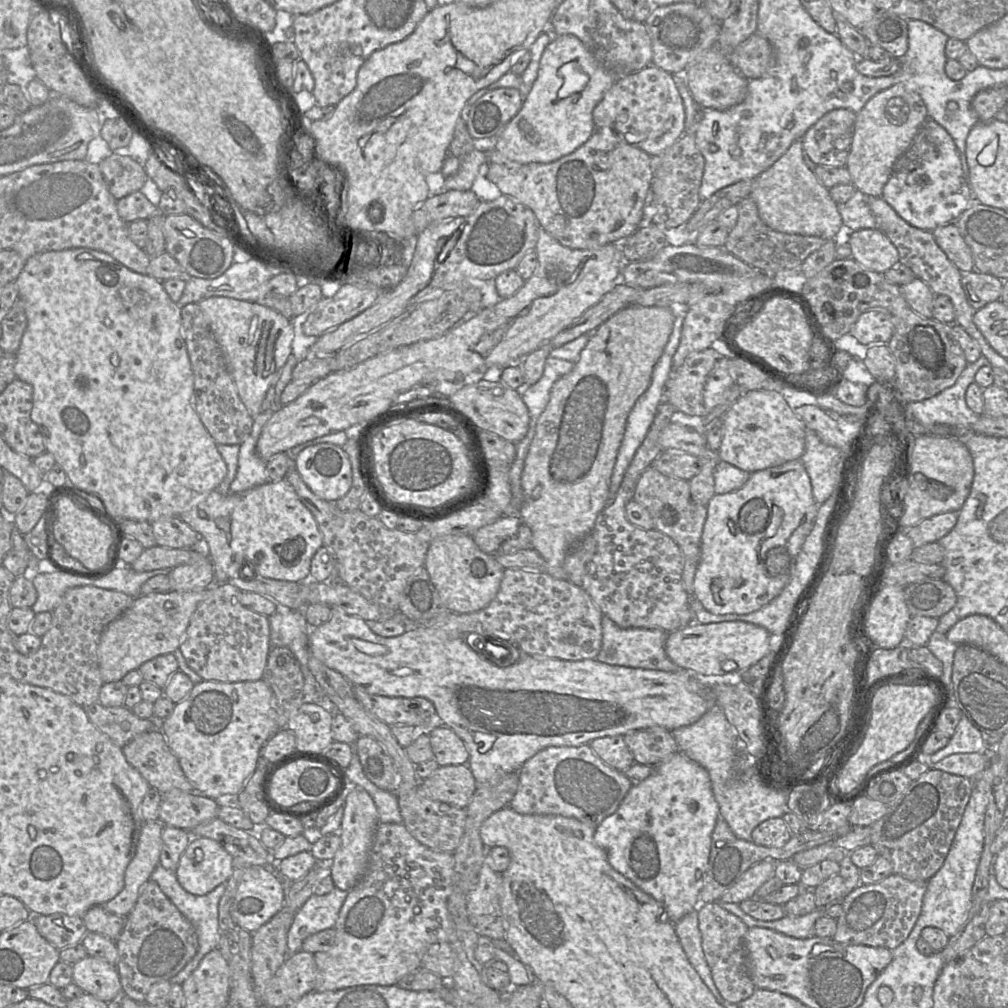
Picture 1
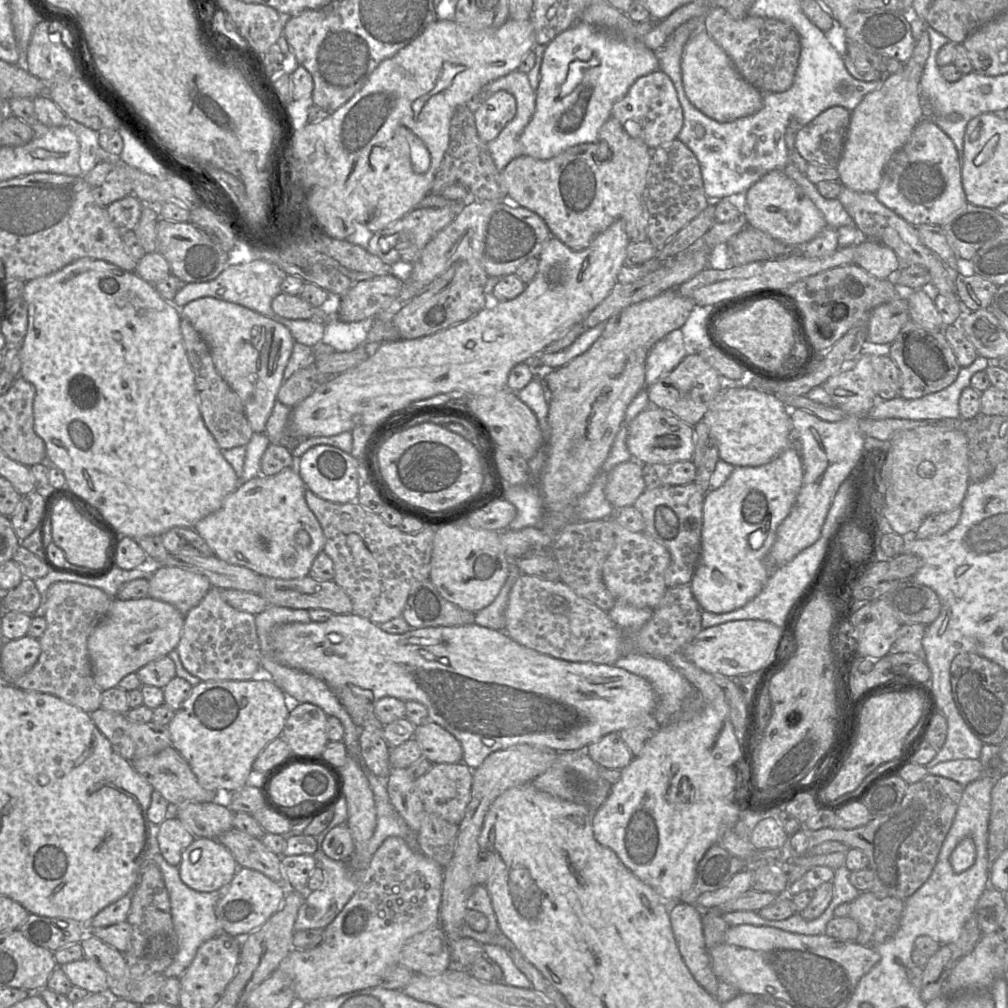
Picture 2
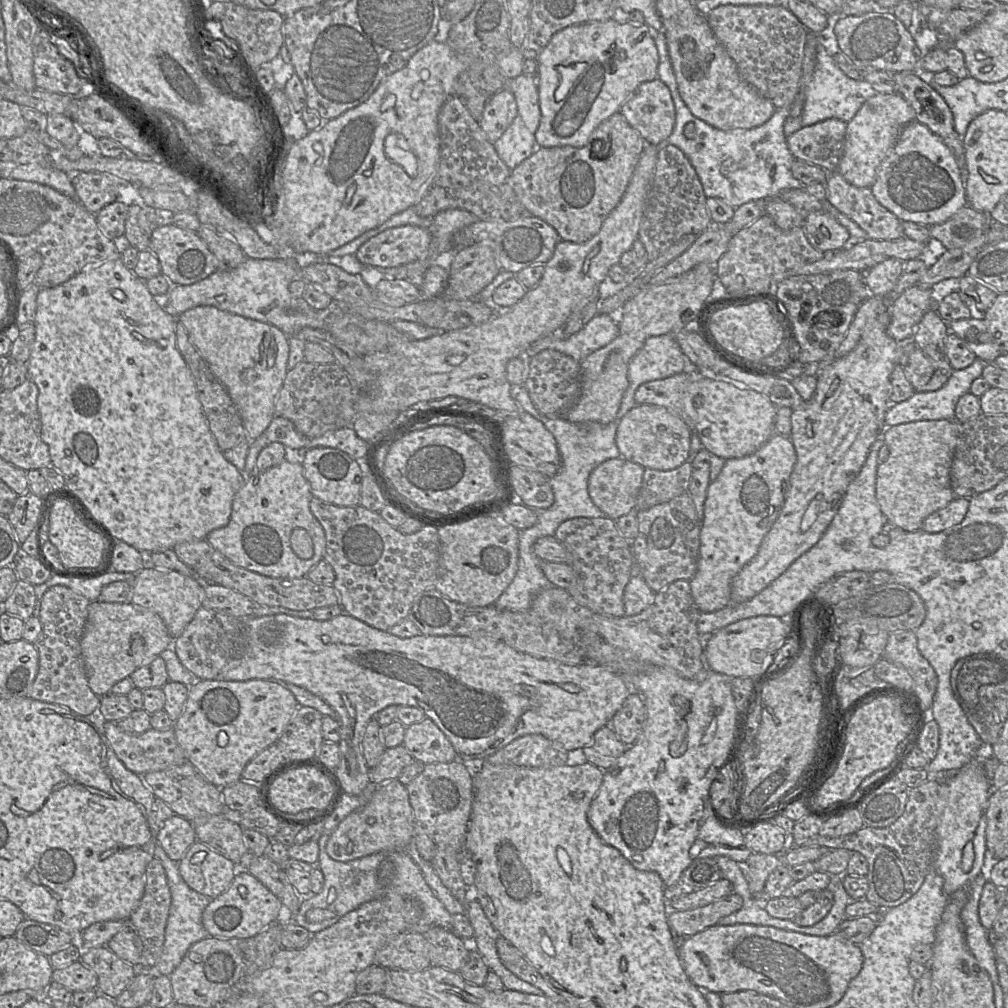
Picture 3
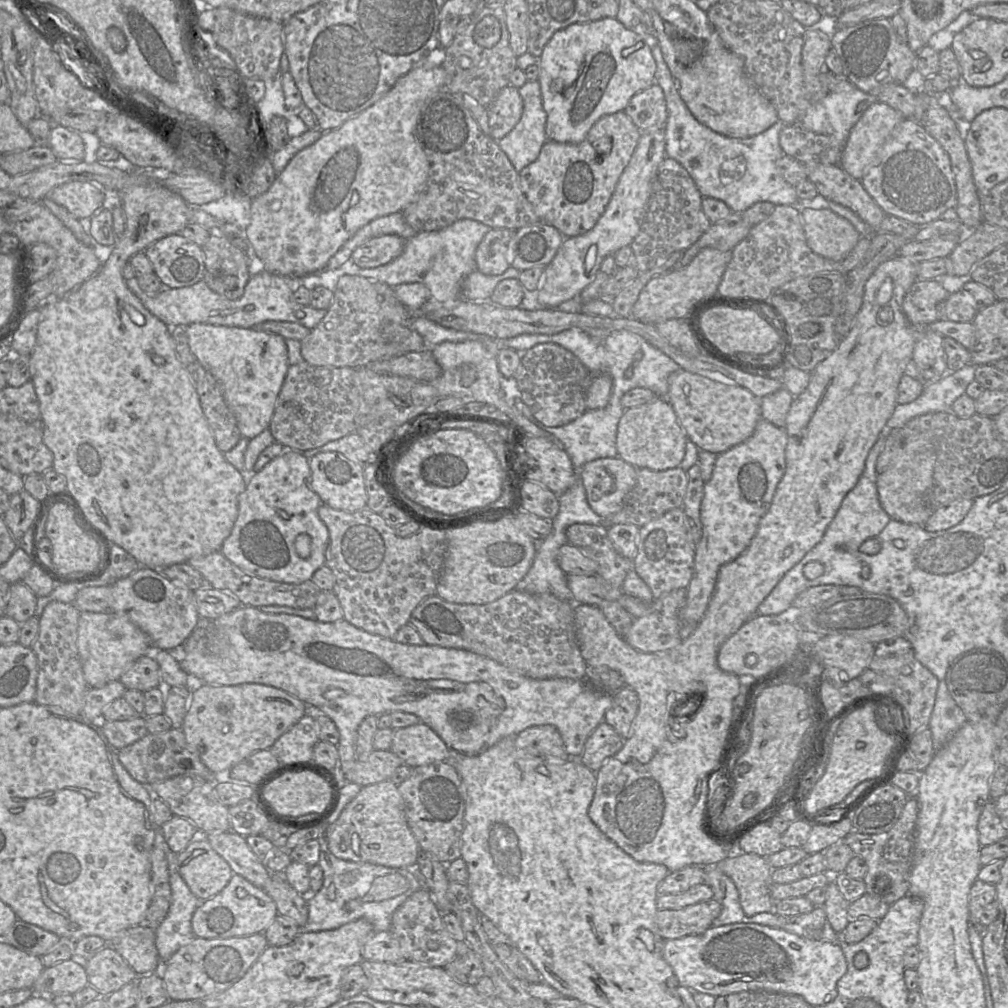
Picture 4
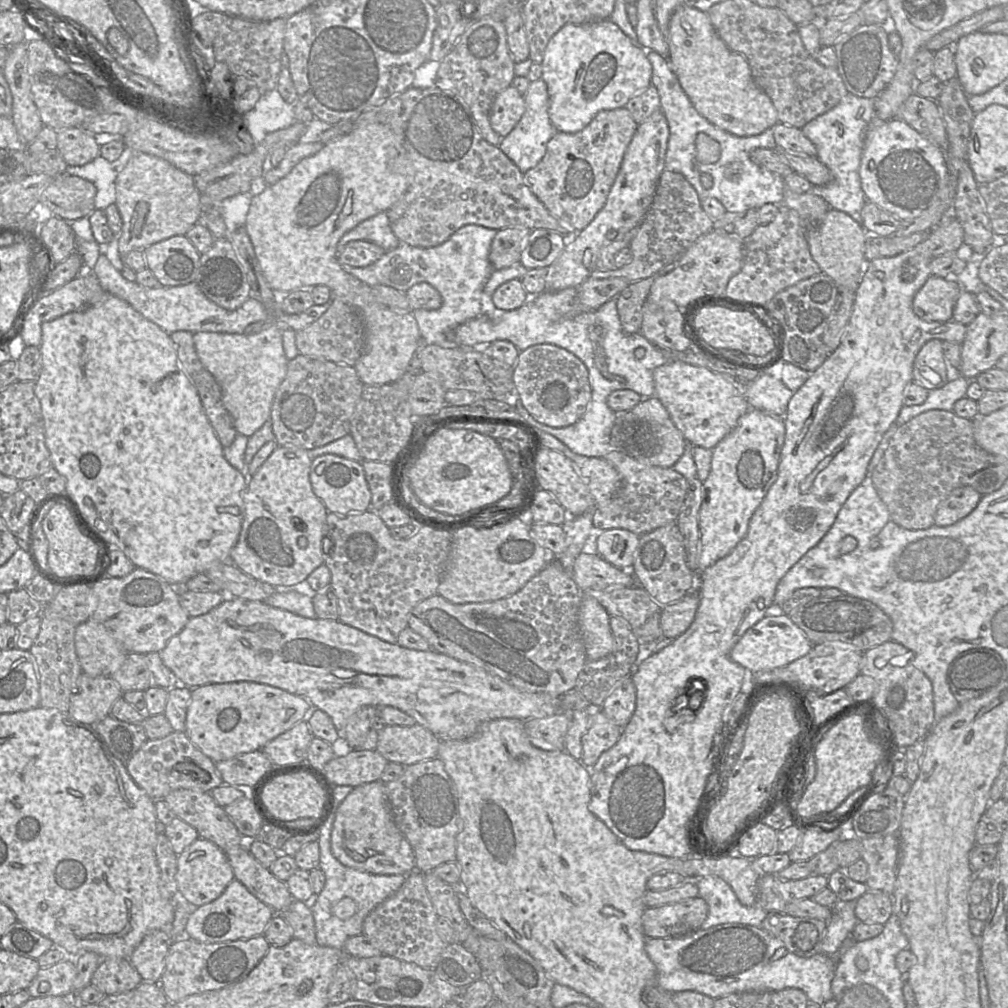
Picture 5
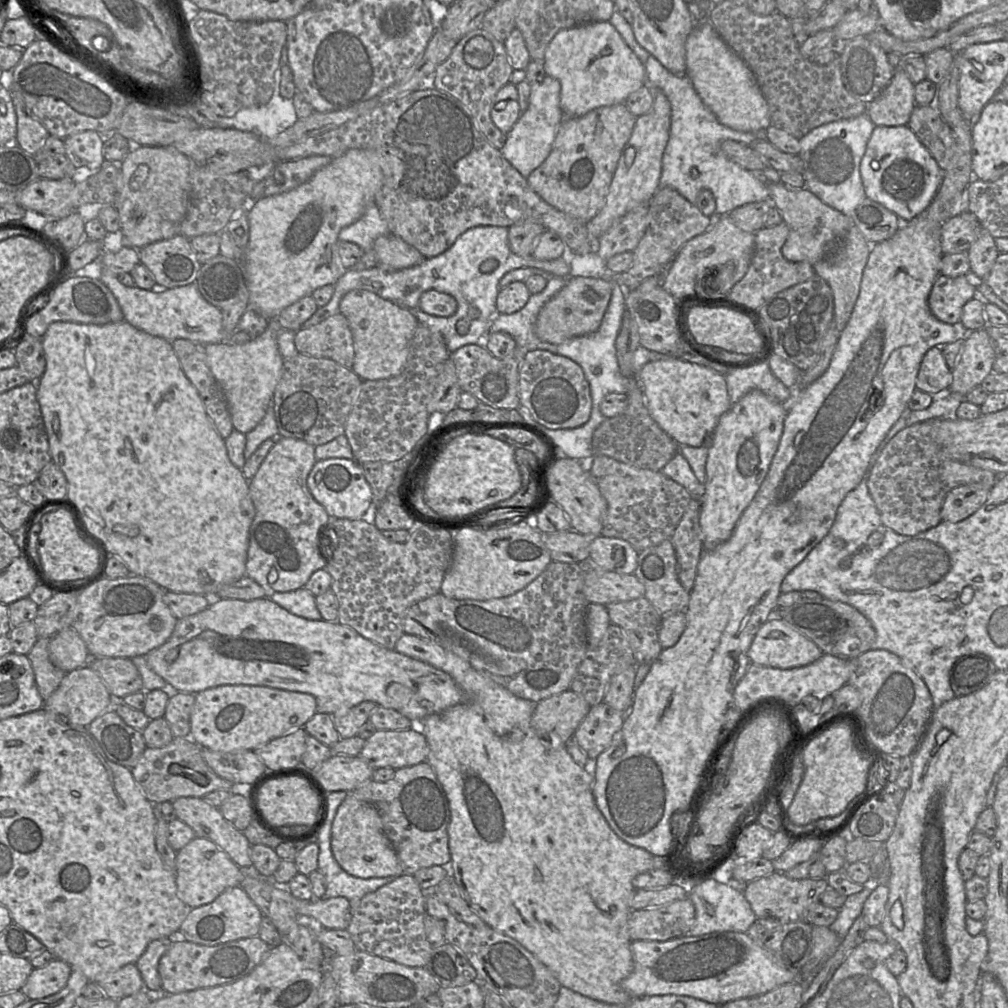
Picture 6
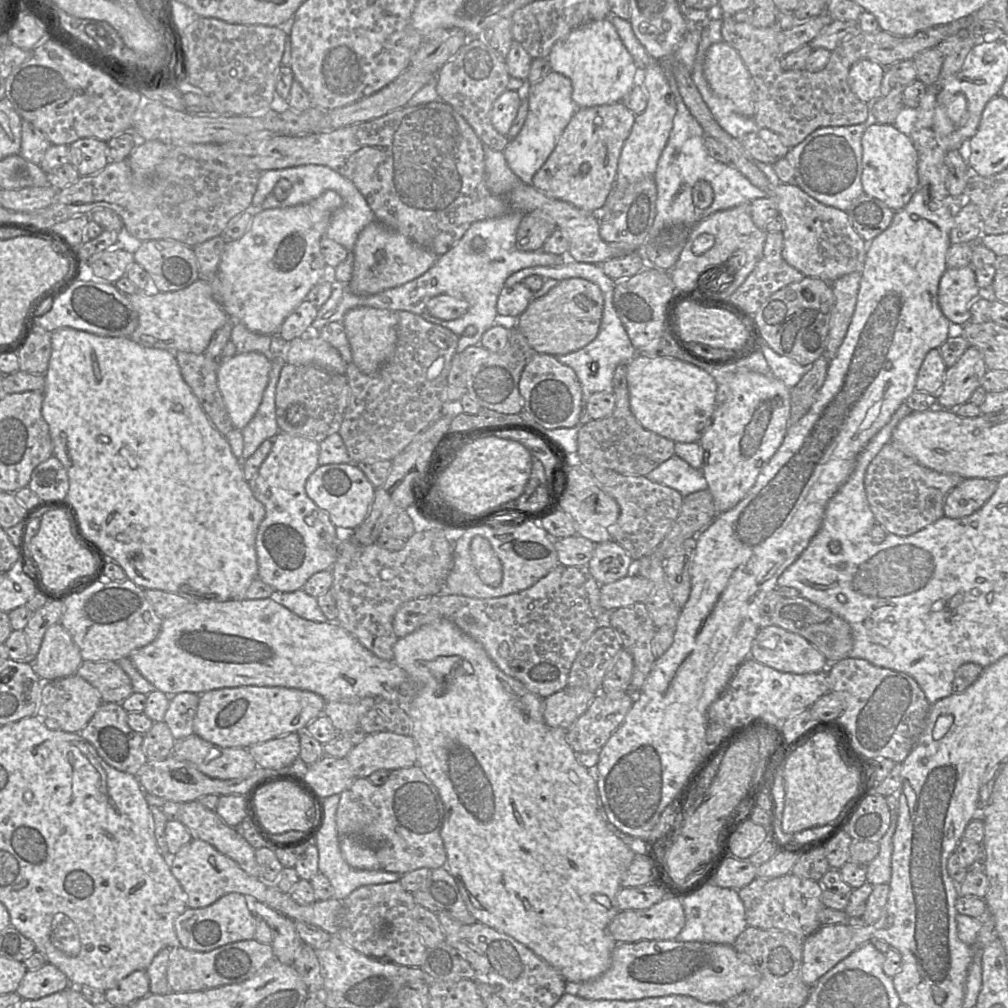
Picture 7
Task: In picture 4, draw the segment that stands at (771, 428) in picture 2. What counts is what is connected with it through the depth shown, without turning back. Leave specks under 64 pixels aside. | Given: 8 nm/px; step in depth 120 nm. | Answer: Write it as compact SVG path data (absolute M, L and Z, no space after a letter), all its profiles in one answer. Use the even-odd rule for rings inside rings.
M683 369L669 376L668 385L666 399L687 437L699 450L721 454L746 441L762 419L760 399L743 387L726 385Z

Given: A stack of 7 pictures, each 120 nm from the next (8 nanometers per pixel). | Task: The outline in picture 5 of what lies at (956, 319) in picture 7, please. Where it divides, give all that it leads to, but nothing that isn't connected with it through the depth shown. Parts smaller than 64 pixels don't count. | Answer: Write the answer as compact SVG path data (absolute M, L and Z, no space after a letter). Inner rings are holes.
M930 275L913 298L913 311L924 321L952 320L953 309L962 286L955 278Z

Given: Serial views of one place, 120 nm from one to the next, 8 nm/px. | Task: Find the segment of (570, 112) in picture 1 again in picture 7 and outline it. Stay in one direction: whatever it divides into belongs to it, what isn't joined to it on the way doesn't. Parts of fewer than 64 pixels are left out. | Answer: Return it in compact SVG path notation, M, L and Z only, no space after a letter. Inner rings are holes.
M609 18L586 23L554 44L547 57L551 71L569 78L577 108L621 102L637 83L640 70Z

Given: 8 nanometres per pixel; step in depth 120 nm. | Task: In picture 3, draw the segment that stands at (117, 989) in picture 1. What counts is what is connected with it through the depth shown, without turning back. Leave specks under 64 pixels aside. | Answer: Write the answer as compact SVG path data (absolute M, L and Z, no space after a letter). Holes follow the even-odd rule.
M75 961L65 967L54 969L52 981L72 992L97 990L96 973L82 961Z

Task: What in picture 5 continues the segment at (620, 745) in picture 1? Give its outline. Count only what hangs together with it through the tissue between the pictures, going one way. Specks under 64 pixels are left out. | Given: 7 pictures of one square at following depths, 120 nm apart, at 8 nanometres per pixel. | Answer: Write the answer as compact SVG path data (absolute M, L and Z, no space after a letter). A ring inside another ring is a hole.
M593 709L590 724L582 736L582 760L585 766L594 766L601 754L612 748L621 736L622 728L611 721L602 709Z

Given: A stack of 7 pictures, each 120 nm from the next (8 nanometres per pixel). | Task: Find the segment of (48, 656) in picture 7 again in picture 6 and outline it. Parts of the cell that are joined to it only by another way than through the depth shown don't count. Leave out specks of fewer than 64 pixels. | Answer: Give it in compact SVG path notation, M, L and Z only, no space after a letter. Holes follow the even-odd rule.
M73 628L64 629L50 639L49 656L66 673L87 666L90 661L85 642Z

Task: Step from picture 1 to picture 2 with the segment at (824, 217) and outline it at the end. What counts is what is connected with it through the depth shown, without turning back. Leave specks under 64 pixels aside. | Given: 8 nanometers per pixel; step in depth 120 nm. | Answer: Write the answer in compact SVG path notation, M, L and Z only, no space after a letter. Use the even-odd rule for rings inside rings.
M783 170L767 173L745 194L732 195L727 199L746 217L747 226L756 228L789 246L804 247L827 227L820 210Z

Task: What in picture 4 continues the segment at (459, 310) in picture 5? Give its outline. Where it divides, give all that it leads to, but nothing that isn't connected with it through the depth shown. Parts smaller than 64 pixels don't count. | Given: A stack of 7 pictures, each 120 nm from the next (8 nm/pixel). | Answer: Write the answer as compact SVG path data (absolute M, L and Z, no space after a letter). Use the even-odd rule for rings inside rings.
M395 212L395 213L391 213L388 215L384 215L381 217L378 217L372 221L370 221L369 223L367 223L366 225L362 226L353 236L351 236L341 247L340 249L329 259L327 265L325 266L324 269L318 271L318 272L322 272L323 270L335 270L337 269L340 265L342 265L344 262L346 262L347 260L351 259L351 255L352 252L355 250L355 248L357 248L358 246L362 245L364 242L366 242L367 240L374 238L374 237L379 237L379 236L383 236L383 235L387 235L387 234L395 234L400 236L401 238L403 238L405 241L404 244L404 249L402 251L402 253L396 257L395 259L393 259L392 261L390 261L389 263L385 264L385 265L381 265L378 266L376 268L361 268L359 270L359 275L361 277L367 278L368 280L374 280L376 282L381 282L381 283L385 283L387 285L389 285L390 287L396 287L397 285L400 284L405 284L405 283L422 283L424 284L430 292L430 296L429 299L423 304L423 306L420 308L420 310L418 312L412 312L412 313L416 313L416 315L425 315L425 314L429 314L432 313L434 311L437 311L439 309L442 308L446 308L446 309L451 309L454 308L455 306L457 306L458 304L460 304L461 301L468 301L468 300L463 300L461 298L461 284L462 281L464 280L464 278L466 276L468 276L469 274L473 273L474 271L477 270L477 265L476 265L476 250L479 246L479 244L481 243L481 241L483 240L483 238L485 237L485 235L491 230L492 228L483 224L480 221L476 221L476 220L472 220L472 219L461 219L458 220L456 222L454 222L453 224L441 229L441 230L437 230L437 231L424 231L424 232L416 232L404 219L402 212Z

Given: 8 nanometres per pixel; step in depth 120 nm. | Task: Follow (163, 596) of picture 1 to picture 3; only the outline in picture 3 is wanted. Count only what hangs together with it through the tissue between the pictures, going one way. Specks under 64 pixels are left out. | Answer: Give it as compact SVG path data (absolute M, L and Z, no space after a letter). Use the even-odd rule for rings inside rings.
M90 602L81 638L89 687L99 697L107 695L117 682L159 657L173 641L161 617L150 609L133 603Z

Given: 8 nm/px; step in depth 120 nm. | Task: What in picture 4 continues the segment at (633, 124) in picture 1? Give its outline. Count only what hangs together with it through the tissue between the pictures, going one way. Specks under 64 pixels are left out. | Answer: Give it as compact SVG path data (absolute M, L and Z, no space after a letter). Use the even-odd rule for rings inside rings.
M656 83L634 95L624 111L641 132L666 128L666 100L663 89Z

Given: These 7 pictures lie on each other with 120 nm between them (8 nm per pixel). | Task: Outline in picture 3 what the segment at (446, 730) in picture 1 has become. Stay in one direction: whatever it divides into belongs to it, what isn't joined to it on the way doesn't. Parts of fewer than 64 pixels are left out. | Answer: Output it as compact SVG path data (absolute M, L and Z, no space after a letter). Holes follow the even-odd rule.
M430 719L406 727L403 745L423 764L449 763L457 759L457 752L446 735Z

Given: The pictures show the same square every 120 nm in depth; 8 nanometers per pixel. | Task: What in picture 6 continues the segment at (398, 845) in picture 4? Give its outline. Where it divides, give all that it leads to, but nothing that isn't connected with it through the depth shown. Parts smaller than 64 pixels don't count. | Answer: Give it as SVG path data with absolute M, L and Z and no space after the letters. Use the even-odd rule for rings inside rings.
M351 794L340 804L332 824L332 854L340 867L349 875L363 879L400 876L402 865L397 853L383 830L377 809Z

